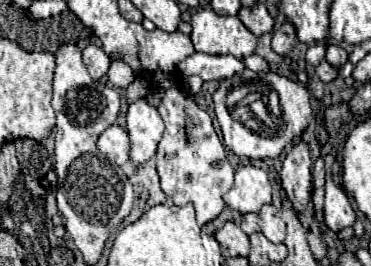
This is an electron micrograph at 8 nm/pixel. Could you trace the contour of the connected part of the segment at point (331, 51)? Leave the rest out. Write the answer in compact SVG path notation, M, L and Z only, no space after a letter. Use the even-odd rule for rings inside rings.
M328 46L328 50L326 50L326 60L328 60L332 66L340 68L340 66L344 66L344 64L348 62L348 54L346 54L346 50L340 48L340 46Z

